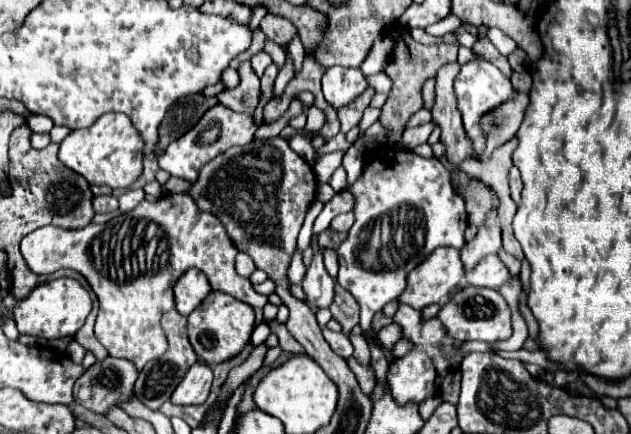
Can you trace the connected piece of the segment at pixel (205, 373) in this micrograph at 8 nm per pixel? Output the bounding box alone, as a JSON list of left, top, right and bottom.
[172,362,212,404]

